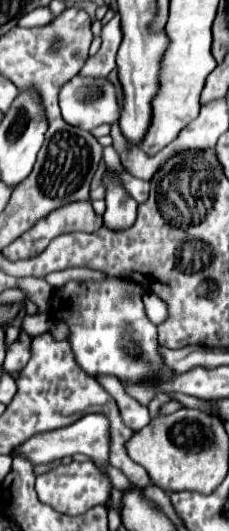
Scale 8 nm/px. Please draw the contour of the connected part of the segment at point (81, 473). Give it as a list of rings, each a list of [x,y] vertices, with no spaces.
[[[72,461],[68,465],[60,463],[58,467],[38,475],[38,479],[36,479],[36,493],[38,493],[40,501],[66,515],[82,515],[94,505],[104,505],[110,495],[110,487],[112,487],[110,479],[102,479],[102,475],[98,475],[98,469],[94,467],[94,463],[90,463],[90,461],[86,461],[86,463]]]

